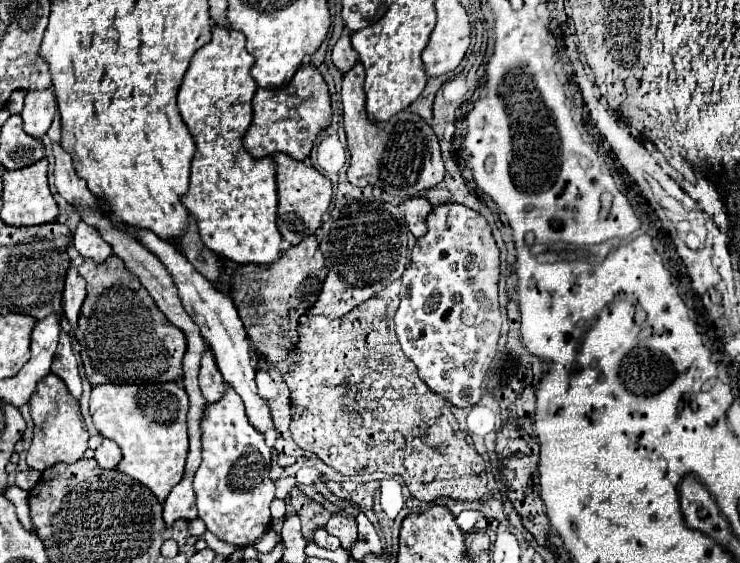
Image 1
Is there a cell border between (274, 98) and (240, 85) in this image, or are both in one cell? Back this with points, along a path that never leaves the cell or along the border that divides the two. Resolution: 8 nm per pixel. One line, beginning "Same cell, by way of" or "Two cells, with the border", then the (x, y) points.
Two cells, with the border (259, 88), (252, 99), (252, 124), (244, 135), (243, 146), (254, 159), (273, 156)

